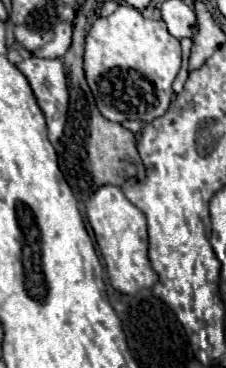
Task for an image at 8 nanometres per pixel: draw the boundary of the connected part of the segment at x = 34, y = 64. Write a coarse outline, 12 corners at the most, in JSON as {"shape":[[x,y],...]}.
{"shape":[[60,60],[18,64],[46,116],[48,138],[64,132],[66,74]]}

